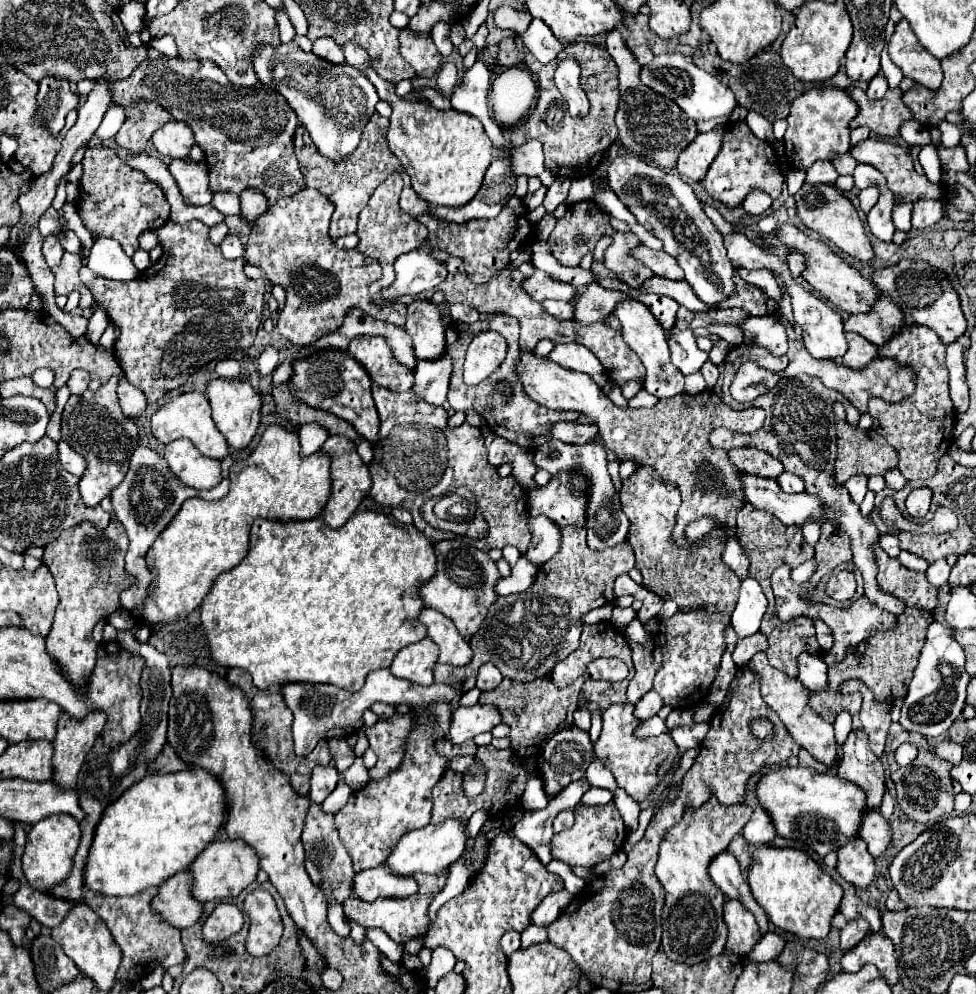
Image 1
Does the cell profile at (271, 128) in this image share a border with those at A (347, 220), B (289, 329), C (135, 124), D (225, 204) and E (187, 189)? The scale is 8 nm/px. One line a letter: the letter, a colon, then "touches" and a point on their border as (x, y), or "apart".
A: touches (297, 158)
B: touches (287, 196)
C: touches (156, 104)
D: touches (226, 191)
E: touches (208, 176)

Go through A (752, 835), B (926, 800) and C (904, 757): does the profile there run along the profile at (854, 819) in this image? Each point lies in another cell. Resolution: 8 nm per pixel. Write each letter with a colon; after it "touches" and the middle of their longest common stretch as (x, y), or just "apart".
A: touches (769, 817)
B: apart
C: apart

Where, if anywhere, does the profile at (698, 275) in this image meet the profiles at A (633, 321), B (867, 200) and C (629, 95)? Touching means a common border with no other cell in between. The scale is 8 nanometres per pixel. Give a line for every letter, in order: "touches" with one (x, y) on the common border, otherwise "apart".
A: apart
B: apart
C: touches (645, 160)

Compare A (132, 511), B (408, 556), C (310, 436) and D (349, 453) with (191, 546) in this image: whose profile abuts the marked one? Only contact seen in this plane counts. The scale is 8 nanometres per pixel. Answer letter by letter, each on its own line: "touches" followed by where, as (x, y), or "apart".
A: touches (183, 502)
B: touches (248, 546)
C: touches (299, 447)
D: touches (329, 477)

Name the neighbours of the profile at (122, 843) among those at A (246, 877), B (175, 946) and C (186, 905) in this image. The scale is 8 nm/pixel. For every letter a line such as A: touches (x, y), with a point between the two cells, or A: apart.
A: touches (200, 852)
B: touches (118, 895)
C: touches (170, 876)

